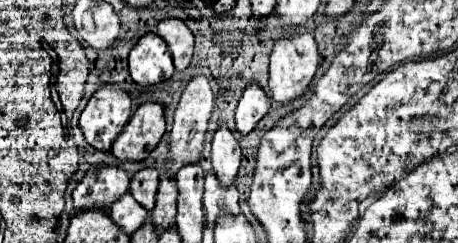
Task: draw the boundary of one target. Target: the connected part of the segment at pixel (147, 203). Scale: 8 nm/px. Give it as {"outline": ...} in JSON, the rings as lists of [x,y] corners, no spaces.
{"outline":[[[146,167],[146,169],[136,171],[130,181],[130,193],[148,211],[154,207],[154,195],[158,189],[158,181],[160,181],[160,171],[156,167]]]}

